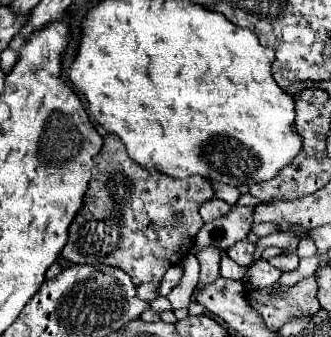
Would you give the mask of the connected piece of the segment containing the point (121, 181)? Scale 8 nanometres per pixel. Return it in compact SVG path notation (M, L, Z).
M107 134L101 152L95 158L93 178L89 182L83 208L69 226L69 240L63 248L63 258L69 258L73 264L109 264L125 270L137 286L137 296L151 302L157 296L157 286L163 274L189 254L195 234L203 226L199 208L211 198L215 198L215 190L207 178L193 176L187 180L175 180L165 178L157 170L145 170L125 154L125 146L117 136Z

